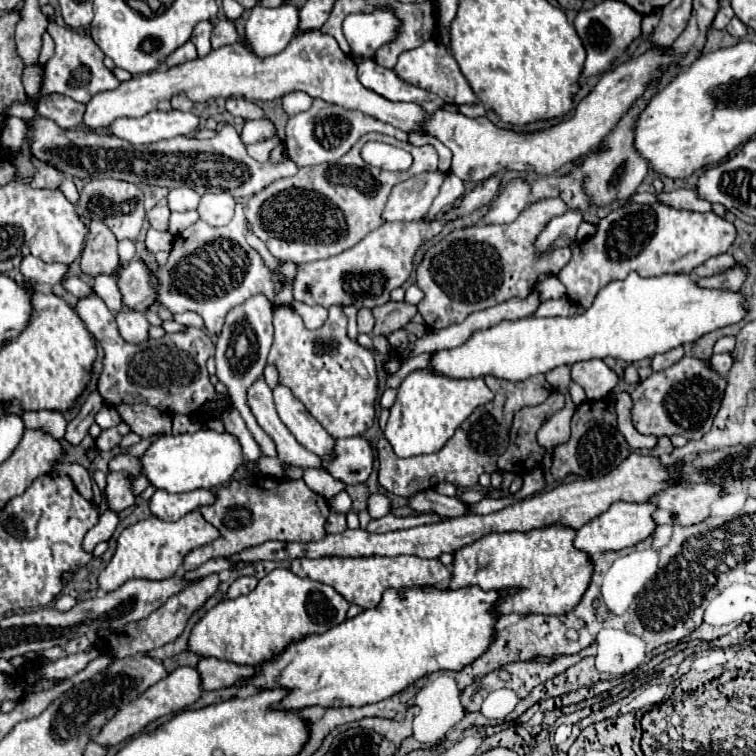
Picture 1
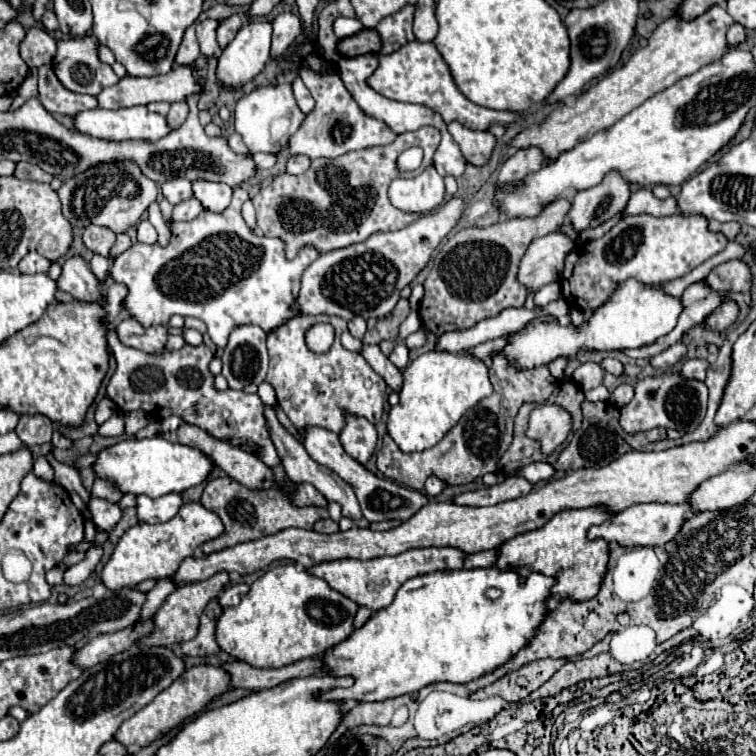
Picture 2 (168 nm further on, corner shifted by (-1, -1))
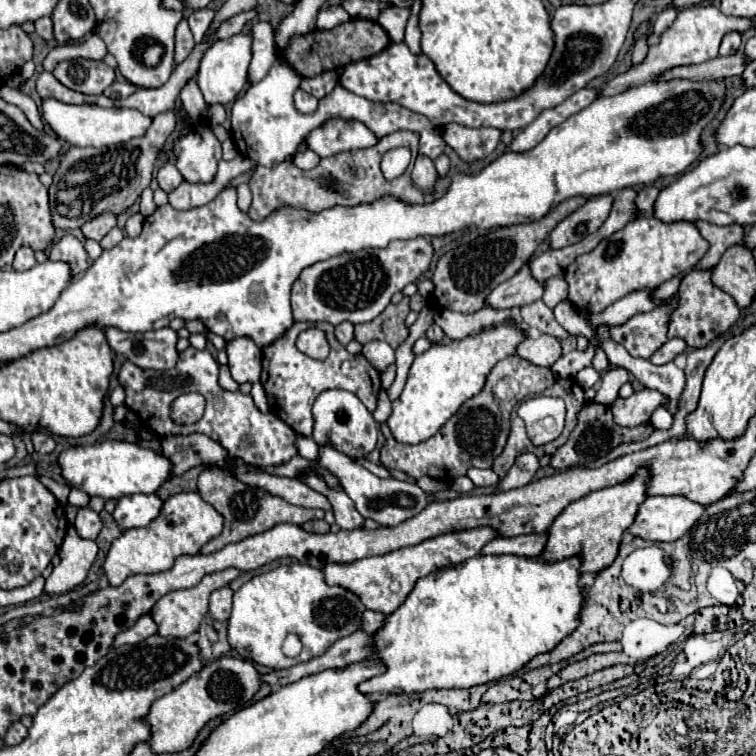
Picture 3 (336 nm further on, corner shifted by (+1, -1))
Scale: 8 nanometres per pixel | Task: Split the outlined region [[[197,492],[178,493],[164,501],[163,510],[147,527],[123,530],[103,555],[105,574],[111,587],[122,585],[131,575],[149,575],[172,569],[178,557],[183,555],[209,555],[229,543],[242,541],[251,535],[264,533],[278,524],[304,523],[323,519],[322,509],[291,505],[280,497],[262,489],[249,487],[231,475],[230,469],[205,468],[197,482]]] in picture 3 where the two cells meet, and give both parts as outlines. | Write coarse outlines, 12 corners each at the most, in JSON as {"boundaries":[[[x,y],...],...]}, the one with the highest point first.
{"boundaries":[[[205,468],[198,494],[223,518],[209,555],[278,524],[323,519],[249,487],[230,469]],[[198,492],[178,493],[103,555],[111,587],[172,569],[223,531]]]}

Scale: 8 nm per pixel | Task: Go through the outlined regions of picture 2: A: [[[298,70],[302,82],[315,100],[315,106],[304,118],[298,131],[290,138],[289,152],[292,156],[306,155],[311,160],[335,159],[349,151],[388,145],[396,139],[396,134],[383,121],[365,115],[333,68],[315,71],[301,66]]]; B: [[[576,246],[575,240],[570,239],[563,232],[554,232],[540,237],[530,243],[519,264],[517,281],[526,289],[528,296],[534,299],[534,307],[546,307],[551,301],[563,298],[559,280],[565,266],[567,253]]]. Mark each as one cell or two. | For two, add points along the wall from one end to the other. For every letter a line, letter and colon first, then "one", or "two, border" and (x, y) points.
A: one
B: two, border (558, 281), (553, 280), (530, 295)

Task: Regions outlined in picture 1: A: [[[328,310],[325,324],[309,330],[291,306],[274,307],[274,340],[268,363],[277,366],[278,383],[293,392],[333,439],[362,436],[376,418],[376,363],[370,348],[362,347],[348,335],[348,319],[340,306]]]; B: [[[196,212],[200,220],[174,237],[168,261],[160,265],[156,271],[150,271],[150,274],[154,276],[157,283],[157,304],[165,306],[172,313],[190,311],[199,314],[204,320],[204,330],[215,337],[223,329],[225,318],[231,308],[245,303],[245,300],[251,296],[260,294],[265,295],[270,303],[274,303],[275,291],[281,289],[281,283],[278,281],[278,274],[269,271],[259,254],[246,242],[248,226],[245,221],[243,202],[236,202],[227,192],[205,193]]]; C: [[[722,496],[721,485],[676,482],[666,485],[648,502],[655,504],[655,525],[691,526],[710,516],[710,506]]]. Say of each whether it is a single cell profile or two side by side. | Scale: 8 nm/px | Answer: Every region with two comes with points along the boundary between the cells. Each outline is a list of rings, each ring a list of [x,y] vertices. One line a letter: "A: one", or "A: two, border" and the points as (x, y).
A: one
B: two, border (237, 202), (232, 217), (224, 225), (214, 226), (204, 220), (200, 220)
C: one

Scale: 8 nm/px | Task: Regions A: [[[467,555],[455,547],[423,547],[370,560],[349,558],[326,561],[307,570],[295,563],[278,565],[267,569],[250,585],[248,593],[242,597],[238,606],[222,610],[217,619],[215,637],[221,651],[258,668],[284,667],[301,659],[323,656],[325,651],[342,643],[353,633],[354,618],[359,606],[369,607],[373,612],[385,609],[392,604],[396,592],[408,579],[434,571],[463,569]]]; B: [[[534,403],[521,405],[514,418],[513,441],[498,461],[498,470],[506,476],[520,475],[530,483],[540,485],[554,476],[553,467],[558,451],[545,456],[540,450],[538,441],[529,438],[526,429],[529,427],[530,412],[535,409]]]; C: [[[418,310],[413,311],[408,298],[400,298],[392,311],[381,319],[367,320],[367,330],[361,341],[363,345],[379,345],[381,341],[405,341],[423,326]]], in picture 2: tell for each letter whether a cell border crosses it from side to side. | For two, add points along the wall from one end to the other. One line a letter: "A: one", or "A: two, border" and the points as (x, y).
A: two, border (306, 570), (315, 576), (319, 576), (329, 586), (350, 598), (358, 606)
B: two, border (552, 466), (547, 461), (534, 461), (523, 466), (517, 473)
C: two, border (411, 310), (397, 327), (397, 336), (400, 340)

